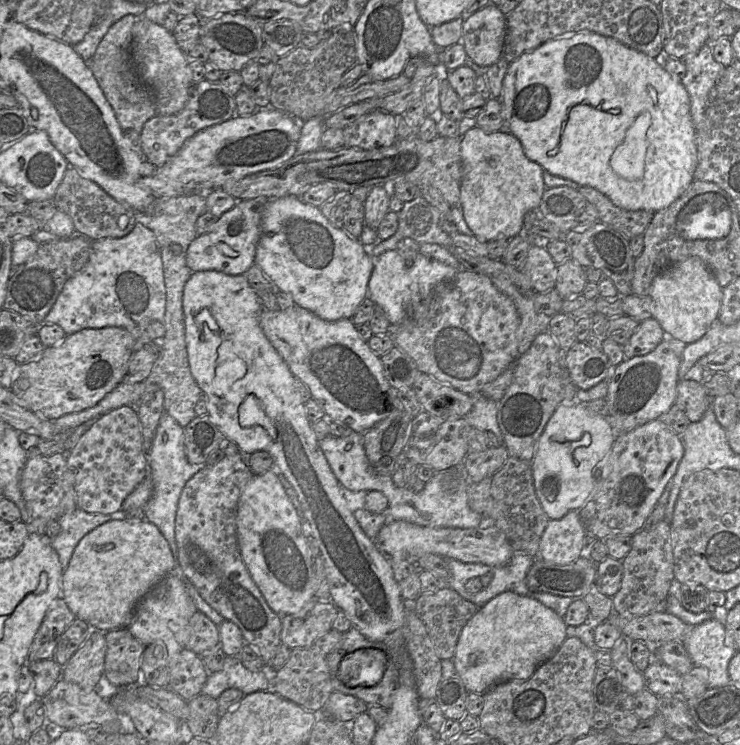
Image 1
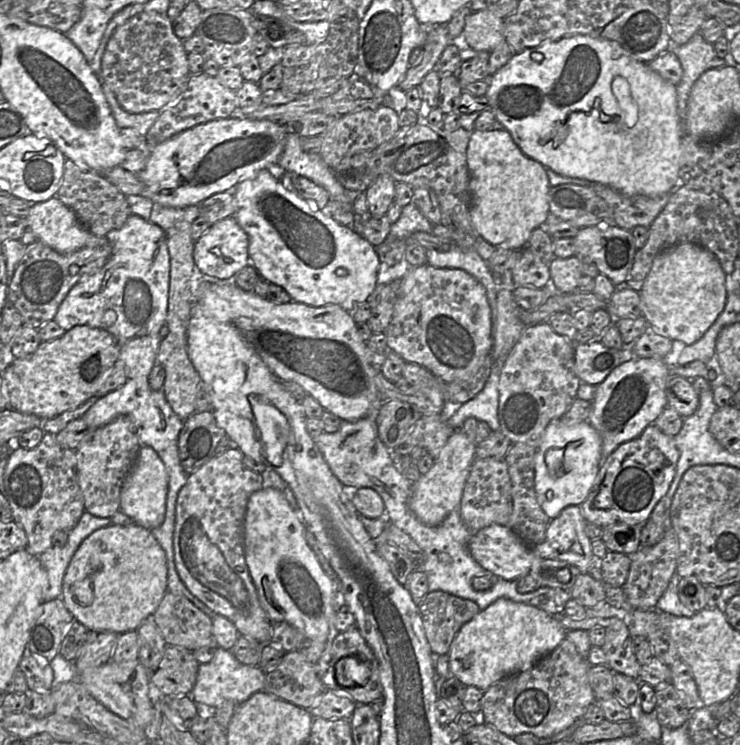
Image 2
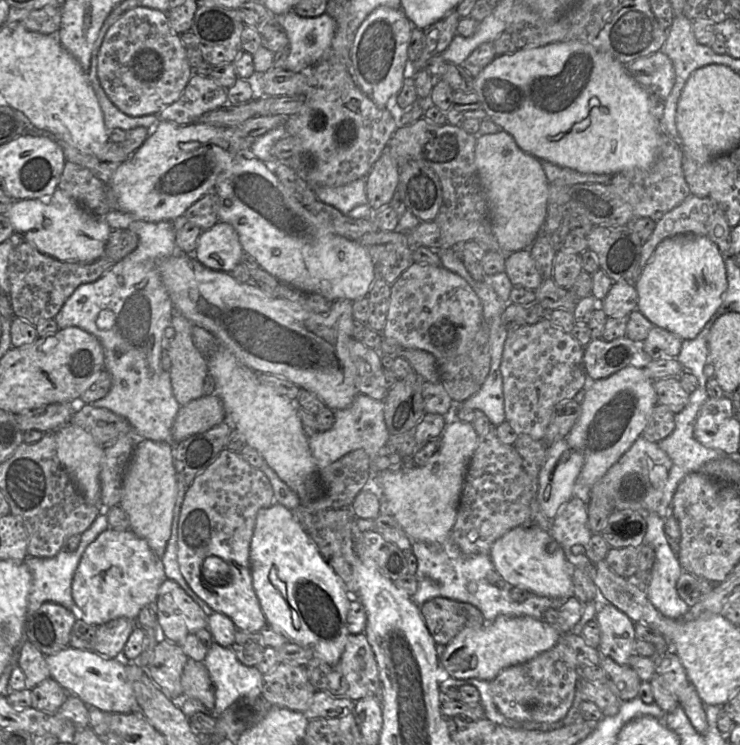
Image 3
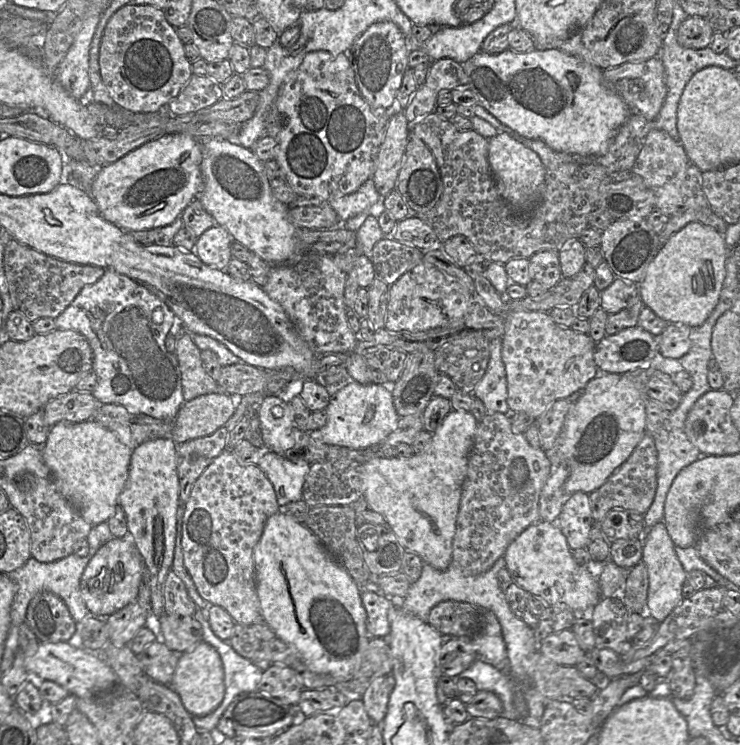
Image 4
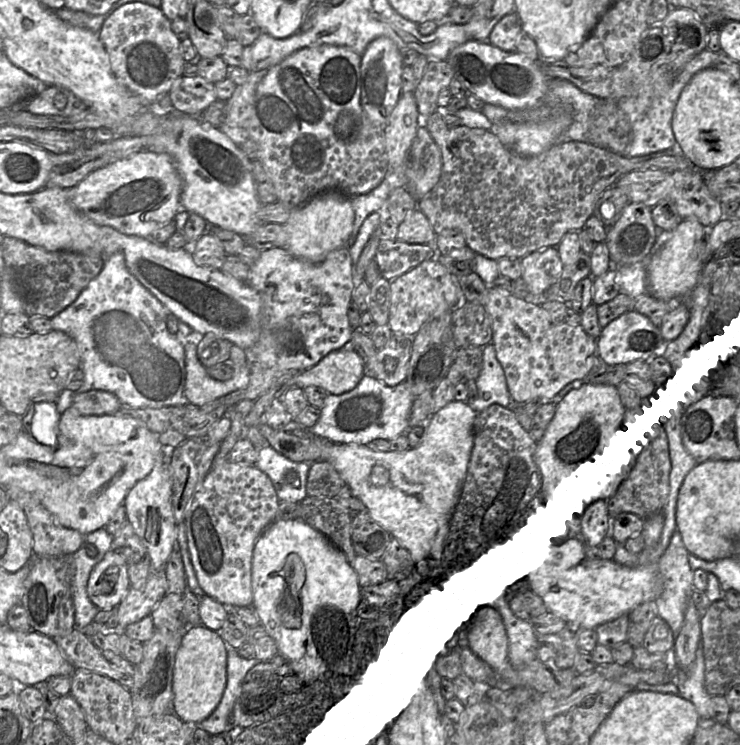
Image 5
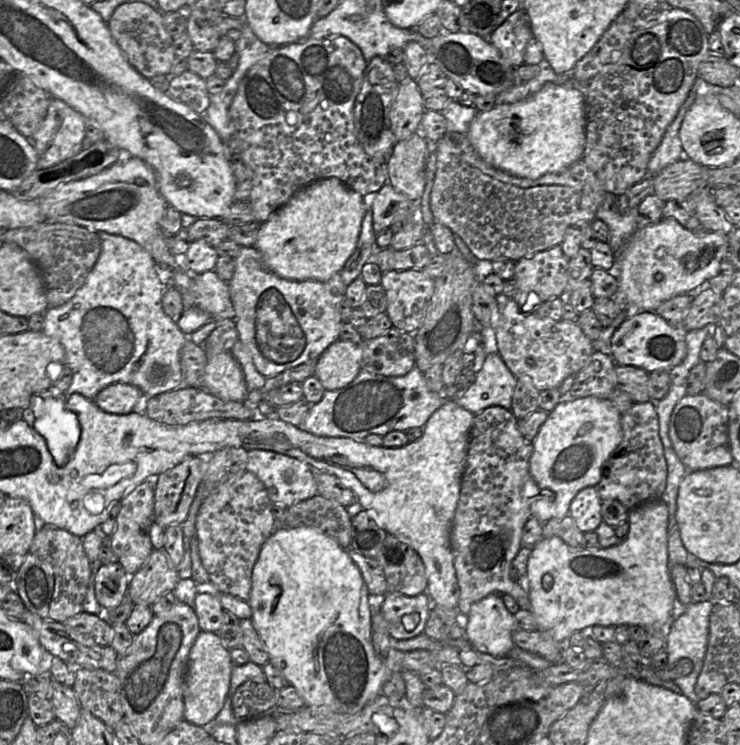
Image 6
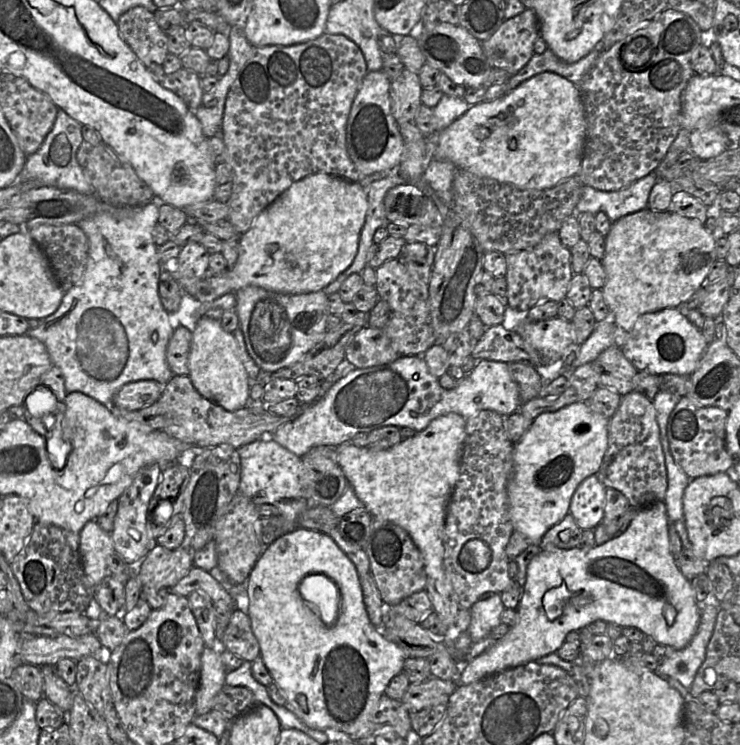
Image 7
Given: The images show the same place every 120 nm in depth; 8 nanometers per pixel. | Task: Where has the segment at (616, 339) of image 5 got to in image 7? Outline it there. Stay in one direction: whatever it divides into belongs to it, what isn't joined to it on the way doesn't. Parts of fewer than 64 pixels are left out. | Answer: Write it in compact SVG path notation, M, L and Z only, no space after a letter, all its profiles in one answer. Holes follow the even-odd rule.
M665 308L640 316L632 330L627 333L627 340L621 350L637 371L654 375L692 375L699 366L707 346L701 330L697 329L687 317L677 308Z

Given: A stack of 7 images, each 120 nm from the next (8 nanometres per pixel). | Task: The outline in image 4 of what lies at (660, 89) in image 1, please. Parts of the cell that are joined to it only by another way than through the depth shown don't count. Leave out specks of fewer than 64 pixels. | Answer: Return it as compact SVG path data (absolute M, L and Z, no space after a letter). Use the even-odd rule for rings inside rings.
M558 49L533 50L526 53L516 53L512 50L505 50L500 54L491 55L483 51L477 52L474 56L468 59L464 64L461 64L468 77L468 88L476 95L479 103L497 120L513 131L528 139L542 140L551 149L558 152L574 153L579 155L603 155L606 153L609 143L615 135L618 128L625 122L628 115L631 113L622 98L605 83L603 79L603 70L584 62L574 56L559 51Z

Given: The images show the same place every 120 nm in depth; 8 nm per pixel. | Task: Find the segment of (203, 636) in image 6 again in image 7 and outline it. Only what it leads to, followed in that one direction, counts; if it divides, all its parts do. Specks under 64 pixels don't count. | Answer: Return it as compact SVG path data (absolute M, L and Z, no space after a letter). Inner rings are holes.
M205 647L201 655L200 680L195 695L196 716L213 710L213 701L226 684L226 674L221 653Z

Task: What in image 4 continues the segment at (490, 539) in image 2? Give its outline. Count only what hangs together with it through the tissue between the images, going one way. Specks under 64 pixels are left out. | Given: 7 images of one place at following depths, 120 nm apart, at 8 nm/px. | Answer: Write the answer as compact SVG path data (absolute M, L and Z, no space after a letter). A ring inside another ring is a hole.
M539 520L527 527L509 544L503 558L514 583L528 593L541 598L548 606L567 607L576 614L583 614L589 613L602 599L595 572L592 573L587 567L575 561L561 529L551 523Z

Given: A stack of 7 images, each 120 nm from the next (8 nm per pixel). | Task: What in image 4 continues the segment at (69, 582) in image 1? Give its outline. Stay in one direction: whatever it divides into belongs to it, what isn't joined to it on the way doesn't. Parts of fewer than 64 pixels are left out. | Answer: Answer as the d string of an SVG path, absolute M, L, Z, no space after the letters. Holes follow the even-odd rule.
M113 536L97 550L81 577L80 591L89 612L97 616L110 616L137 600L145 571L143 558L130 536Z

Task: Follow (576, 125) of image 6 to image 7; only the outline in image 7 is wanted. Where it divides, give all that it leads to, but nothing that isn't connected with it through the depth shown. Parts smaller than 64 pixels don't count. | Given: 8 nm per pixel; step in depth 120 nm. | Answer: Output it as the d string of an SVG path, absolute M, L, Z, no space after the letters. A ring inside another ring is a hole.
M546 71L522 82L515 89L496 100L484 101L482 103L471 105L466 113L456 119L446 129L441 132L436 132L433 135L432 158L450 161L457 168L466 169L473 174L491 178L501 183L511 184L519 189L544 190L554 187L564 179L579 175L586 142L586 130L586 113L579 88L566 78L556 73Z

